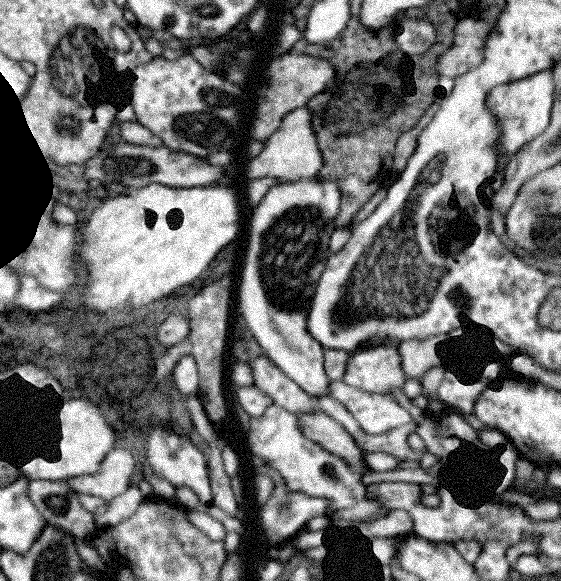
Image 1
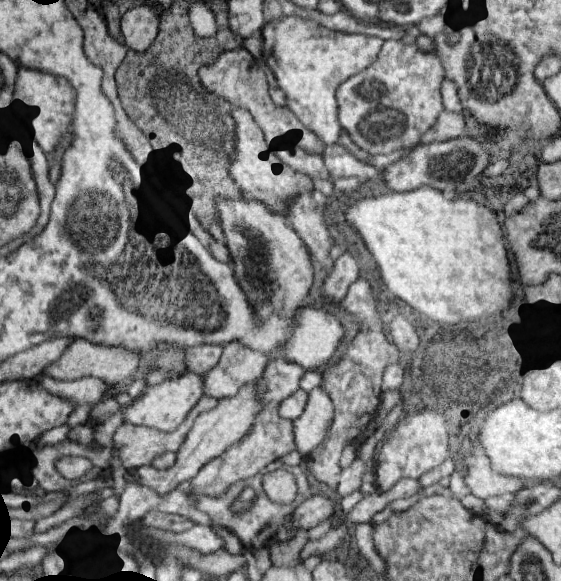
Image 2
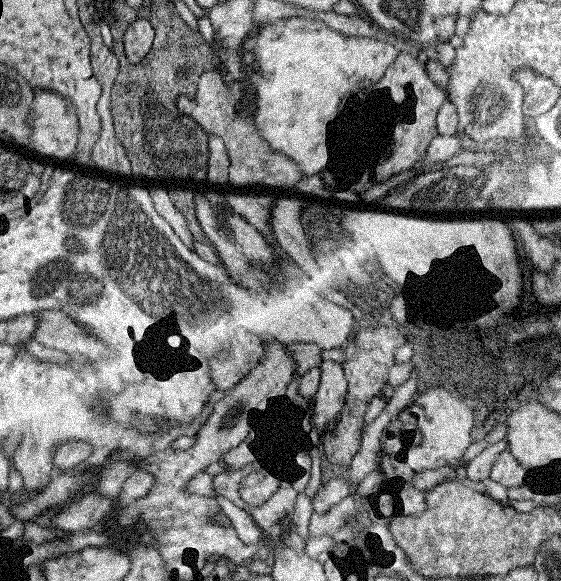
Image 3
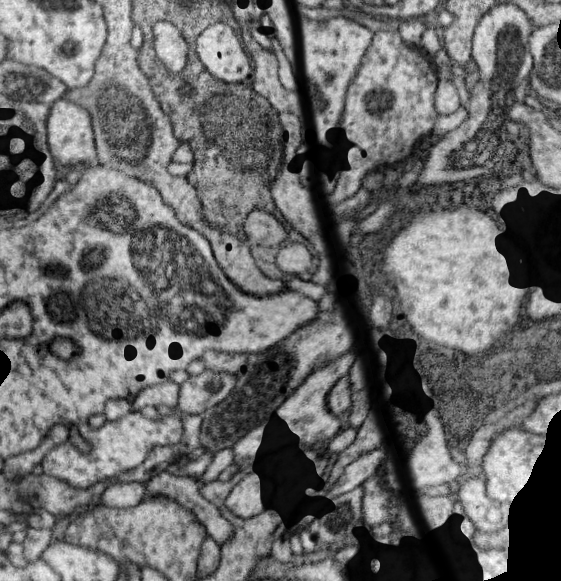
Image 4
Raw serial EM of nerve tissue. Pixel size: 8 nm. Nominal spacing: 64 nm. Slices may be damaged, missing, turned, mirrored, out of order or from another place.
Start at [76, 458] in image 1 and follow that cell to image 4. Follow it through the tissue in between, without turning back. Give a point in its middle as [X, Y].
[526, 470]

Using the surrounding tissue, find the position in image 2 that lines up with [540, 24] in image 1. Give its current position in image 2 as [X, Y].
[27, 14]

